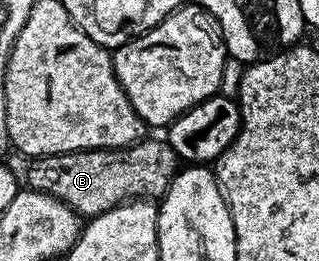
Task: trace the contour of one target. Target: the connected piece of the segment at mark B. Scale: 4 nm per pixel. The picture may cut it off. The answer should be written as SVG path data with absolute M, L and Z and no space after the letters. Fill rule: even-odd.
M149 138L115 150L77 150L33 159L26 170L26 178L24 174L25 185L58 198L86 220L121 202L157 199L165 194L171 179L178 173L180 159L169 142Z

